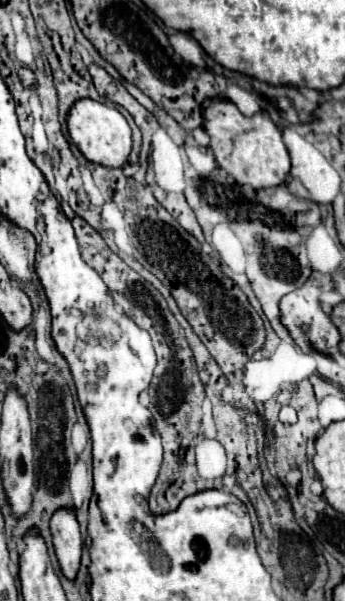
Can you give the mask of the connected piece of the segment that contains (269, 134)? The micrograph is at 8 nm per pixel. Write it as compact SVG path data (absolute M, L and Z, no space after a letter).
M205 99L201 105L203 129L209 135L209 147L215 153L217 165L227 171L239 185L277 187L289 177L289 153L281 139L281 131L265 113L255 113L245 117L235 103L227 99Z

